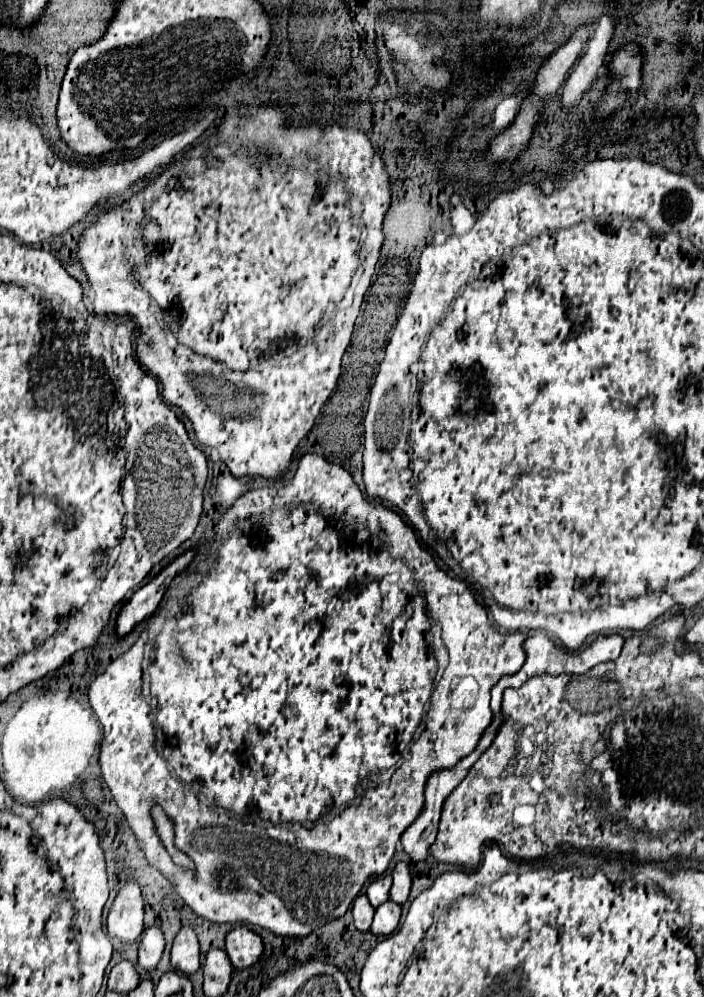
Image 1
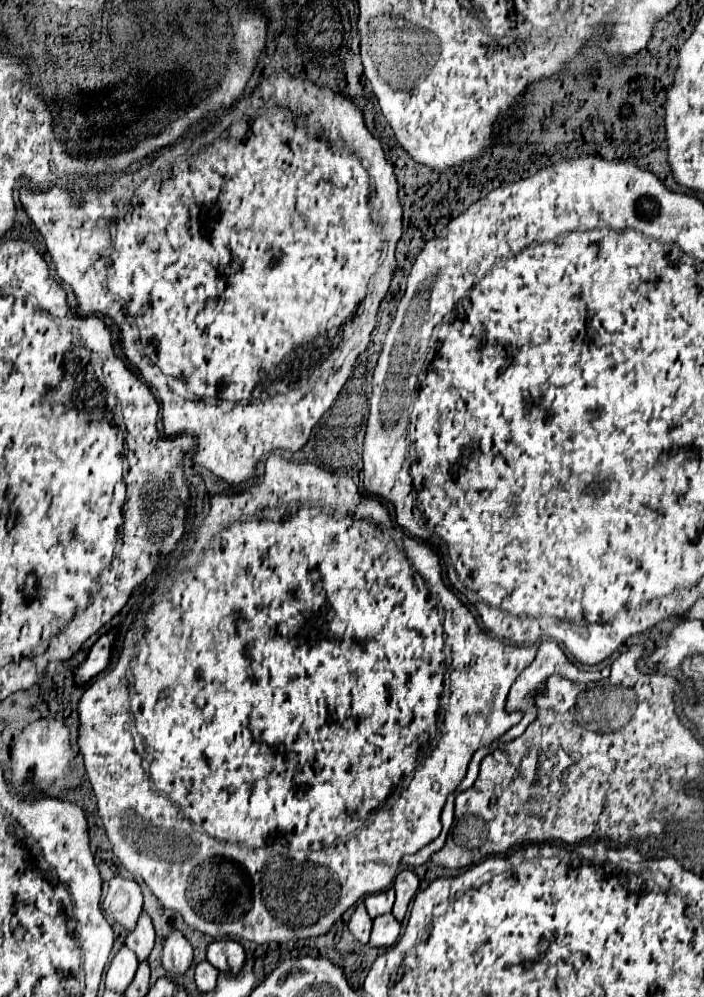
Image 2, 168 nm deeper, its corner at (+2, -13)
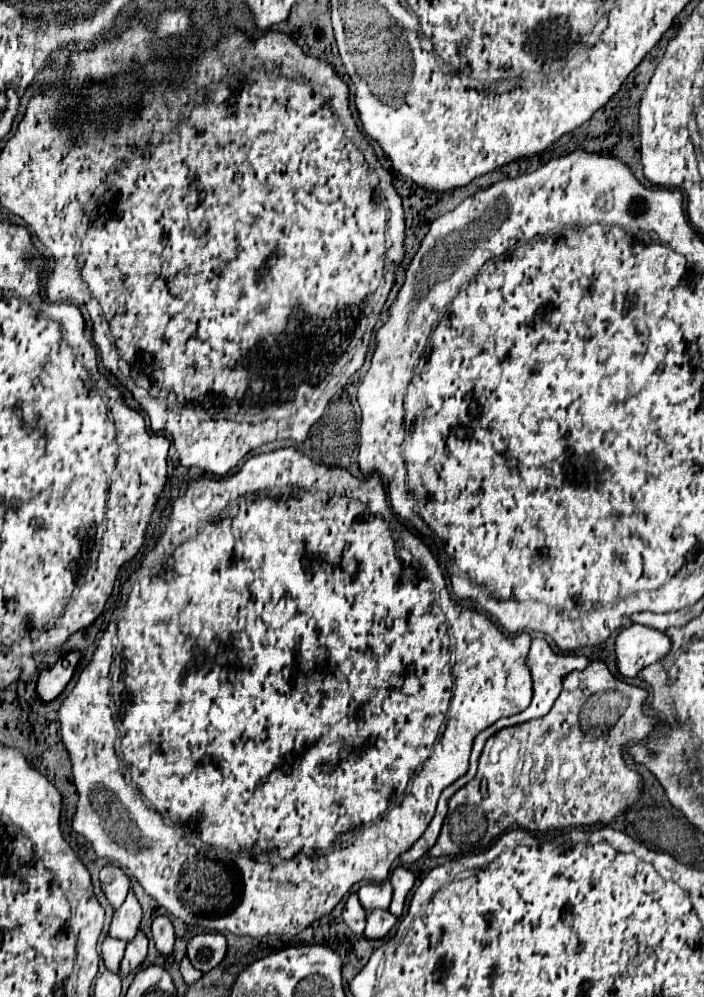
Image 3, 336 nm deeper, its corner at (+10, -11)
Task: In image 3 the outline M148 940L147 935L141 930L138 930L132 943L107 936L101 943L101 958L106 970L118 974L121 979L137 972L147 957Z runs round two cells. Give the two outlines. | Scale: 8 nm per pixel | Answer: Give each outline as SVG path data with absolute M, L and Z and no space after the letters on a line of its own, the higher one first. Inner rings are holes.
M138 930L134 941L127 943L118 973L121 979L128 977L130 973L137 972L137 970L140 969L144 959L147 957L148 940L147 935L145 935L143 931Z
M107 936L101 945L101 958L104 961L106 970L118 974L127 943Z

